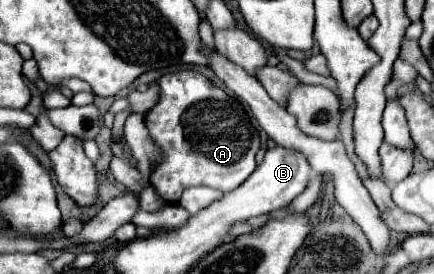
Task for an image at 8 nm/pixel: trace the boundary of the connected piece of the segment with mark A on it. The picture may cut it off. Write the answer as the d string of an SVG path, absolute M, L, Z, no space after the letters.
M192 69L168 73L158 85L162 89L160 101L144 119L152 141L160 149L160 159L150 175L156 193L168 203L178 203L182 191L192 185L226 193L244 183L256 169L254 155L260 149L260 135L240 101Z

